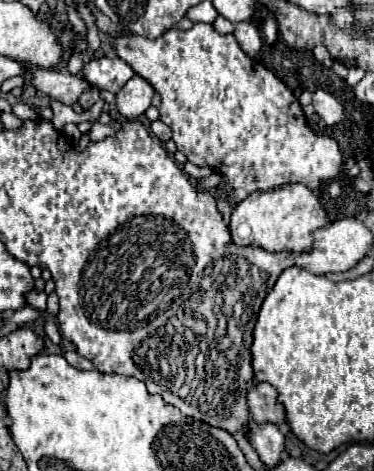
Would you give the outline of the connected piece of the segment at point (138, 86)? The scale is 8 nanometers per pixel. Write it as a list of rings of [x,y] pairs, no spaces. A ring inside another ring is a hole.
[[[133,75],[125,83],[125,87],[117,93],[115,103],[117,103],[117,109],[123,117],[137,119],[139,115],[143,115],[149,109],[153,95],[155,95],[155,89],[151,87],[151,83],[139,75]]]

